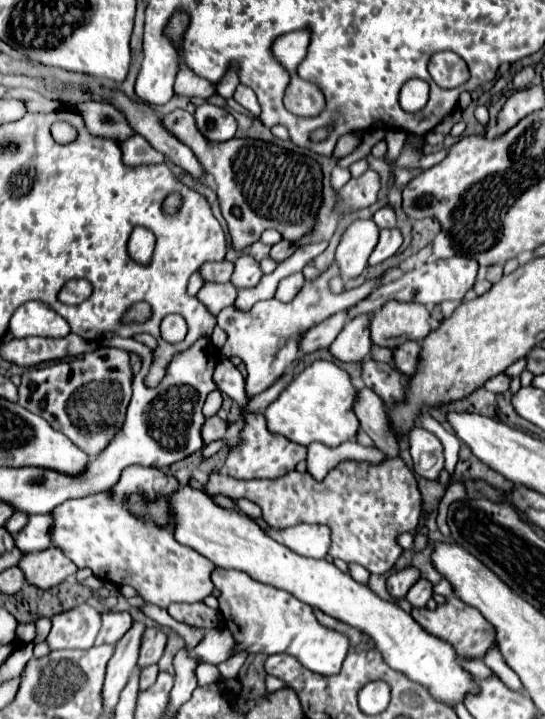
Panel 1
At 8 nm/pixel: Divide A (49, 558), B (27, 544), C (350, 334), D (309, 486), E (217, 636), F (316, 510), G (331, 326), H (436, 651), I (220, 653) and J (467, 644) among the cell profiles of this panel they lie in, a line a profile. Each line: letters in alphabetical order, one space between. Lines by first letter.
A
B
C
D F
E I
G
H
J

